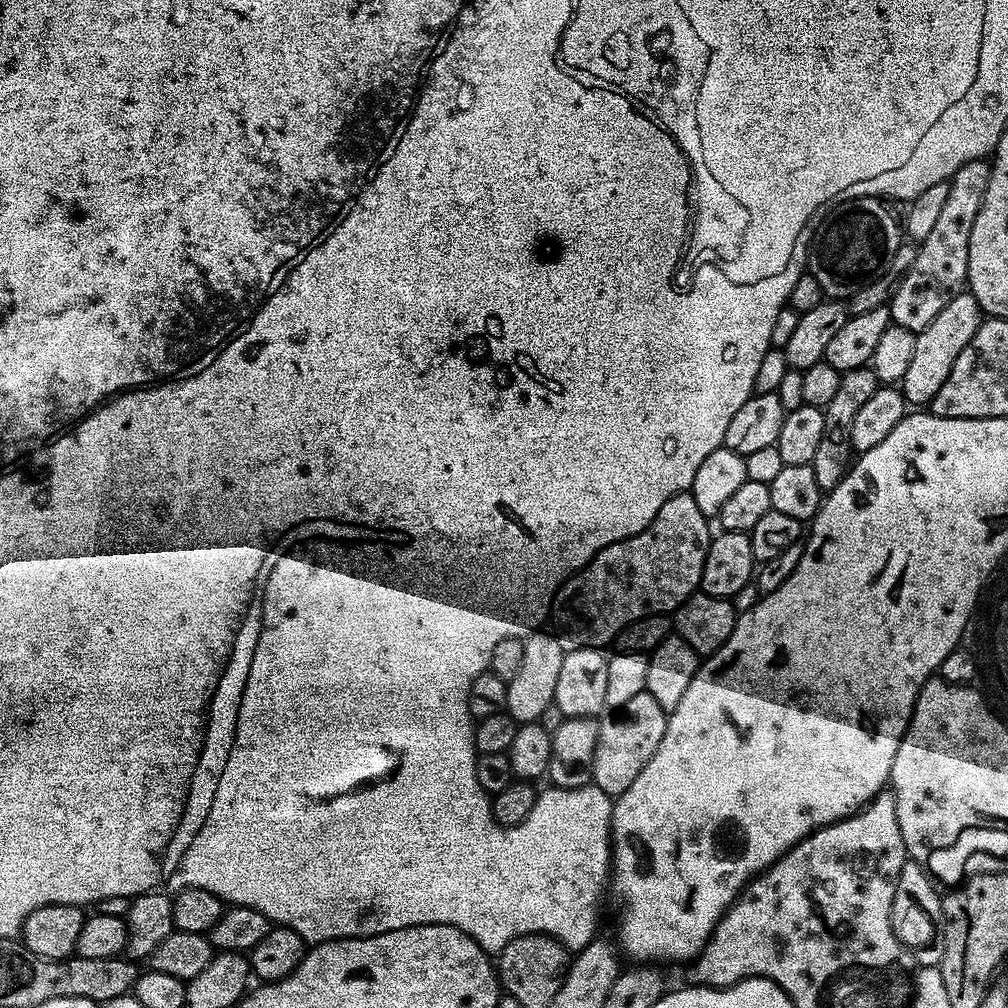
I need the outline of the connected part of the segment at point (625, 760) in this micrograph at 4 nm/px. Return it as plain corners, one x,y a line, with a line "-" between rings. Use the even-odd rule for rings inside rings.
647,690
630,698
626,706
605,715
600,720
598,746
594,746
591,783
613,798
624,793
630,782
642,774
642,766
650,762
654,750
658,750
658,742
662,742
667,725
668,713
662,710
662,706
658,706
658,701

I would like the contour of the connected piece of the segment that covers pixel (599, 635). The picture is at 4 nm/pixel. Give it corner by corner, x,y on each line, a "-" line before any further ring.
681,494
670,498
662,510
638,534
626,538
622,542
614,542
606,546
589,562
586,567
569,576
556,591
550,609
550,624
554,627
554,635
564,647
565,652
573,652
579,648
603,649
604,644
611,645
616,635
628,625
643,616
653,614
668,614
680,607
689,596
700,587
702,566
706,562
710,531
709,517
698,510
698,502
694,502
691,494

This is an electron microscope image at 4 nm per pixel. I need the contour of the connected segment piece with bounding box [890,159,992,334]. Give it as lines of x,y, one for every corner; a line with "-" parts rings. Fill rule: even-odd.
987,159
966,162
947,181
949,194
942,206
929,236
919,241
914,262
895,285
890,301
892,324
905,328
909,334
920,332
946,307
946,302
965,291
968,282
968,251
970,230
974,230
974,218
978,218
992,173

